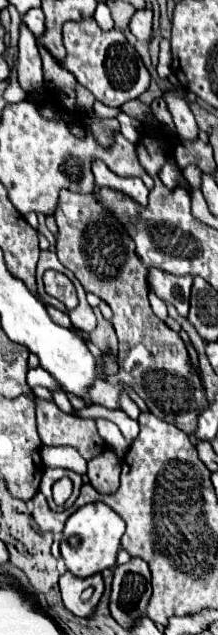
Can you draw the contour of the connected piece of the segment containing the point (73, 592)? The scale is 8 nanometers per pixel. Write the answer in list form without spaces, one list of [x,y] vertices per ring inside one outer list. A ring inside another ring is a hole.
[[[65,573],[61,579],[59,579],[59,589],[61,589],[61,597],[63,597],[63,603],[65,607],[77,615],[77,617],[89,617],[101,595],[103,595],[103,577],[97,573],[97,575],[91,575],[91,577],[75,577],[73,573]],[[87,587],[95,587],[95,593],[89,601],[81,601],[81,593],[87,589]]]

